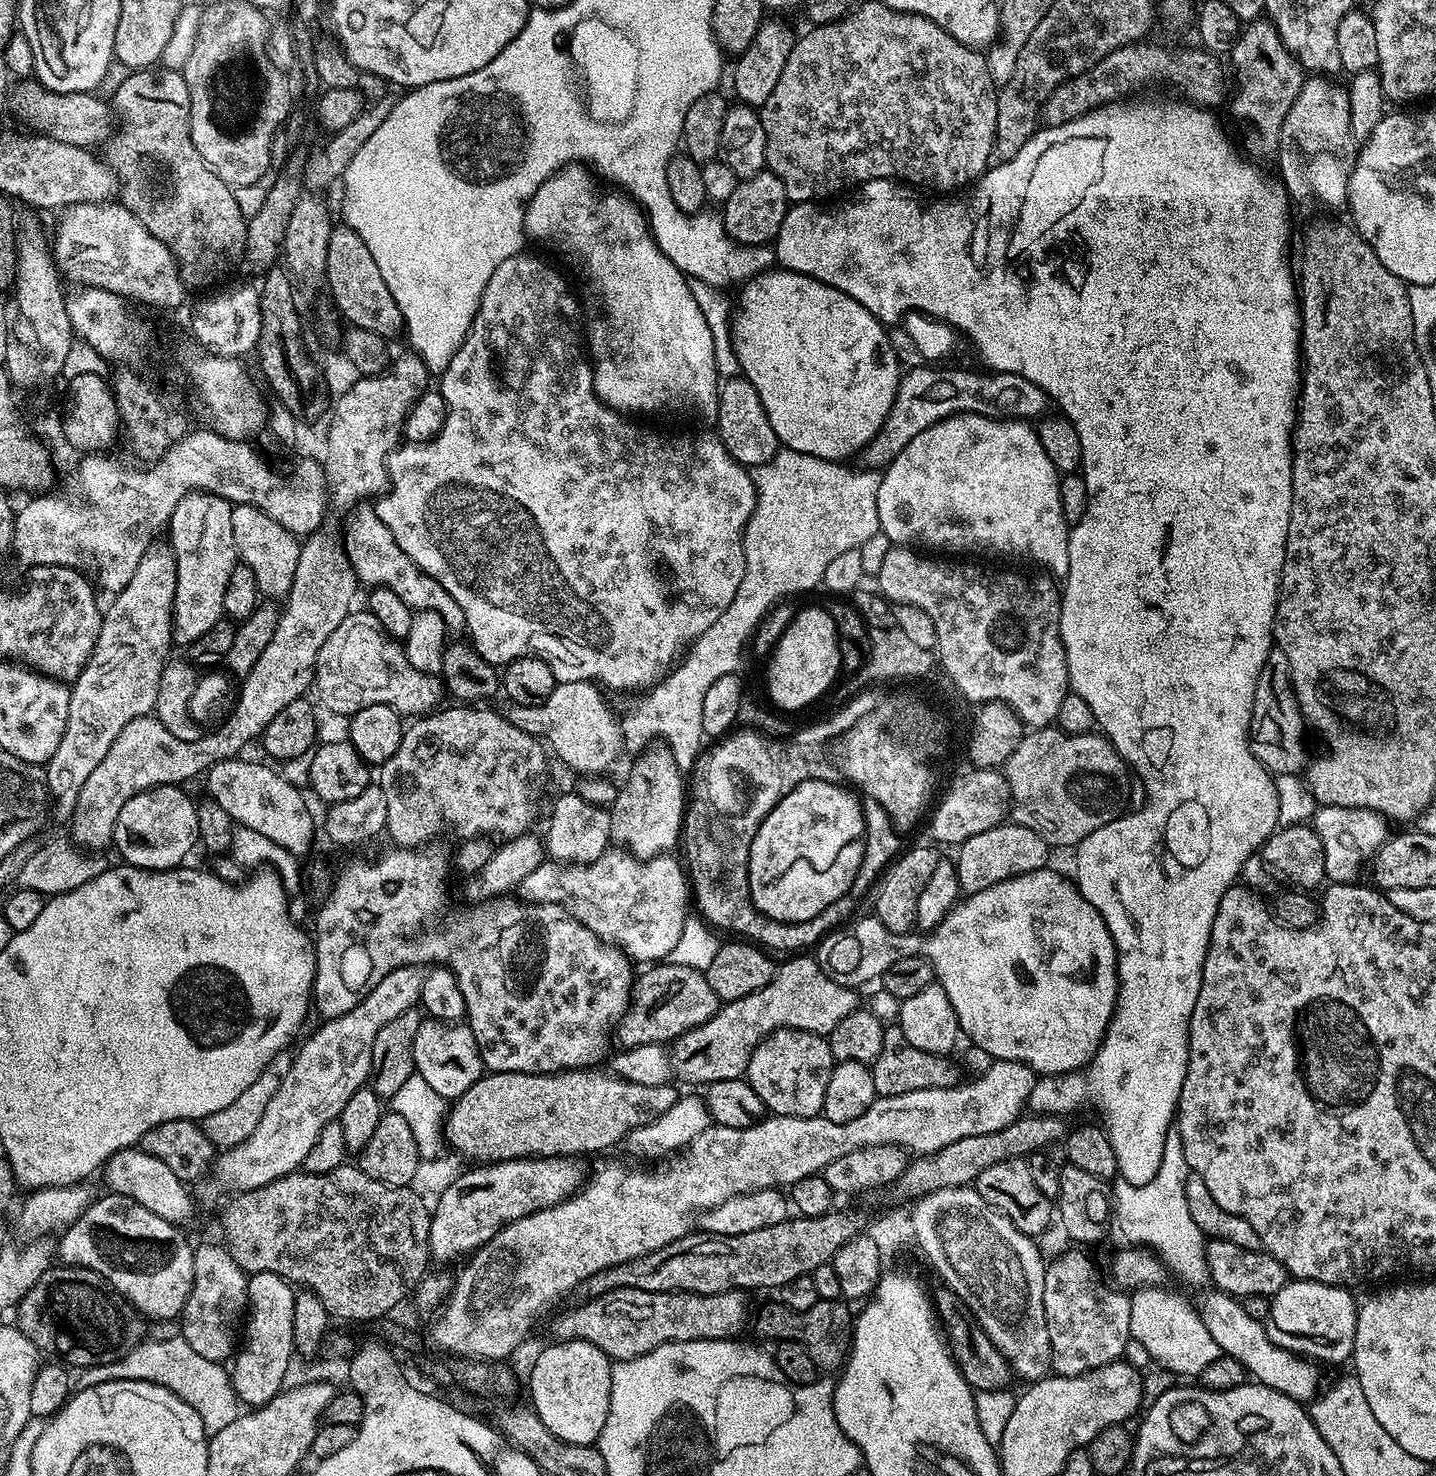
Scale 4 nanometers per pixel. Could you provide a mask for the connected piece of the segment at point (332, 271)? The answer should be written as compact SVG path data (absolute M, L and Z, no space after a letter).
M347 226L333 227L330 234L326 250L326 292L332 295L331 303L349 325L385 338L404 332L402 312L394 302L394 294L390 294L390 286L386 286L386 278L382 278L382 270L378 270L378 262L374 262L374 254L370 254L370 246Z

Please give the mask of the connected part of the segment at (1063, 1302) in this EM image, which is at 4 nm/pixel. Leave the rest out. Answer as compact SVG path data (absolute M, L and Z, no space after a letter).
M1087 1251L1068 1252L1044 1270L1044 1309L1046 1310L1046 1330L1050 1330L1050 1350L1052 1351L1051 1371L1058 1376L1086 1374L1098 1366L1113 1364L1125 1355L1127 1342L1132 1334L1130 1296L1127 1291L1100 1281Z

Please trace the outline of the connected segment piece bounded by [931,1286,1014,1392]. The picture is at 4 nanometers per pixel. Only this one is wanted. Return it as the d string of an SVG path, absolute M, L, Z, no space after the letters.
M943 1286L937 1288L937 1292L931 1293L932 1303L948 1341L948 1346L952 1350L954 1362L966 1378L966 1382L976 1392L1007 1389L1008 1383L1014 1380L1014 1373L1004 1355L990 1342L988 1335L980 1331L974 1323L973 1317L967 1311L962 1310L960 1299L949 1288Z

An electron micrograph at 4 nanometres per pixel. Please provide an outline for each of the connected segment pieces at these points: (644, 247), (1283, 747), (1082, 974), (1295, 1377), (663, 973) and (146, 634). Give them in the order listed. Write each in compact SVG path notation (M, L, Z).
M579 162L568 164L538 186L524 211L527 239L545 244L550 251L564 256L566 263L580 268L581 278L600 299L600 313L589 322L588 332L586 328L586 348L590 353L596 397L621 414L688 412L693 408L702 419L715 421L720 384L715 366L714 337L701 307L694 302L689 277L662 254L639 203L616 190L603 192L599 183L601 181L585 165Z
M1274 646L1266 658L1264 670L1256 687L1252 707L1252 753L1256 755L1261 766L1277 777L1292 776L1295 772L1303 773L1310 760L1308 748L1304 745L1306 721L1300 714L1296 693L1292 691L1286 654L1282 654L1282 650Z
M1045 866L1034 870L1030 874L1022 874L1014 878L1008 878L1006 882L998 882L998 886L990 886L986 890L980 890L968 895L965 895L950 911L946 914L946 918L942 918L942 922L938 922L938 926L931 929L927 933L928 945L926 946L923 958L927 960L929 966L935 972L935 983L942 986L942 990L946 990L946 998L950 1000L950 1006L954 1006L954 1014L958 1014L958 1022L960 1023L960 1031L965 1037L969 1036L986 1055L992 1056L993 1061L998 1060L1013 1060L1019 1064L1026 1064L1033 1072L1040 1076L1061 1076L1067 1072L1078 1072L1084 1069L1094 1058L1094 1054L1100 1048L1100 1044L1104 1040L1104 1035L1108 1030L1108 1024L1112 1020L1112 1015L1116 1009L1116 991L1120 989L1120 977L1116 974L1116 947L1110 938L1110 930L1106 926L1106 922L1100 917L1100 912L1094 906L1090 906L1090 902L1086 902L1086 898L1081 894L1080 889L1076 887L1071 879L1068 880L1064 876L1059 876L1056 872L1051 872L1051 867Z
M1217 1290L1209 1291L1198 1303L1198 1311L1206 1330L1210 1330L1210 1338L1218 1342L1223 1355L1238 1358L1255 1383L1265 1384L1270 1390L1278 1390L1295 1400L1311 1401L1321 1391L1321 1369L1313 1361L1275 1344L1268 1337L1267 1327L1261 1321L1250 1318L1237 1297Z
M656 962L645 968L648 969L641 976L639 973L635 977L628 1009L614 1028L621 1049L675 1042L691 1028L705 1024L722 1003L714 990L710 990L710 982L699 968L674 966L667 962Z
M154 542L138 562L138 569L119 593L111 600L112 604L103 611L98 639L94 650L83 667L82 674L71 683L69 692L70 707L67 715L66 731L62 734L58 750L54 758L45 767L47 791L52 798L52 816L67 823L71 821L73 810L76 809L78 796L87 778L94 772L95 767L102 762L106 751L110 750L114 739L128 722L134 718L151 715L155 711L158 698L159 679L166 667L170 648L174 646L172 630L172 614L174 591L177 589L177 564L169 545L164 542Z

